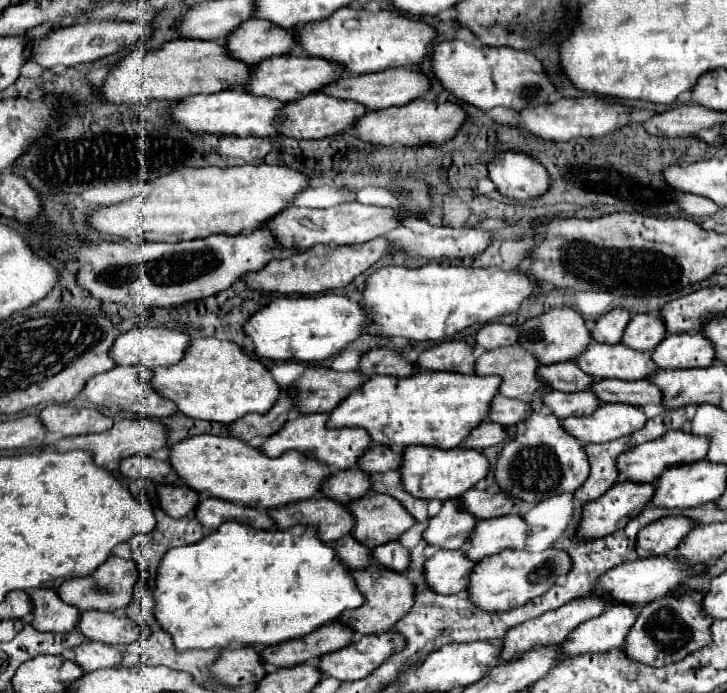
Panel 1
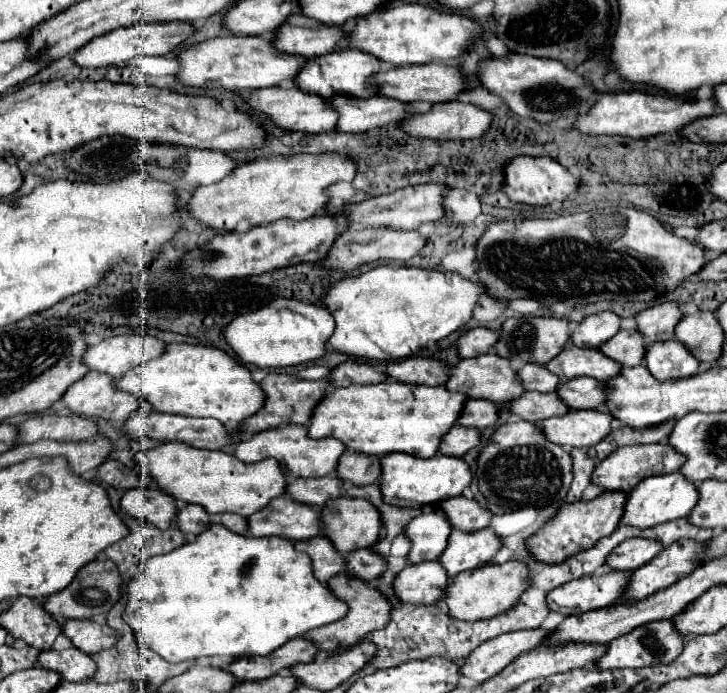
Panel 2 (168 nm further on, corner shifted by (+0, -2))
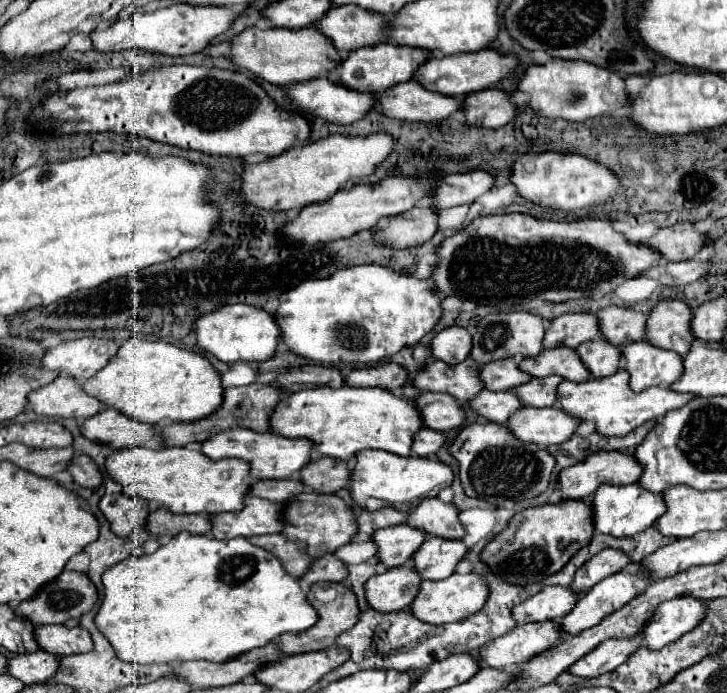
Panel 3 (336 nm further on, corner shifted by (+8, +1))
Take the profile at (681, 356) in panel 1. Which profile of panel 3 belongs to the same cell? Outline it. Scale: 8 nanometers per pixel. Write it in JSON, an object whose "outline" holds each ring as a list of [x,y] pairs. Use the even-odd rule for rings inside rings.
{"outline":[[[633,342],[621,348],[621,356],[625,358],[633,392],[651,386],[667,386],[681,378],[681,356],[677,352],[655,348],[649,342]]]}

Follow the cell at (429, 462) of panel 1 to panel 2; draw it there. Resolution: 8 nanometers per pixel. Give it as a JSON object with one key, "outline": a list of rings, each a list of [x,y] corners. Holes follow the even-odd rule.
{"outline":[[[395,452],[381,457],[381,467],[383,467],[381,475],[383,499],[385,503],[399,507],[429,505],[451,497],[459,497],[473,479],[469,465],[461,457],[449,457],[449,455],[435,455],[433,459],[413,459],[413,455]]]}

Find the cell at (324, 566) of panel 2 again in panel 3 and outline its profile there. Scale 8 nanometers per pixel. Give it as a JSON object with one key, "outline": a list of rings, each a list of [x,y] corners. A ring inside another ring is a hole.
{"outline":[[[269,534],[269,536],[251,536],[249,538],[251,544],[265,548],[267,552],[271,552],[273,556],[277,556],[277,560],[281,560],[285,572],[289,572],[291,576],[303,576],[309,570],[311,558],[305,554],[303,544],[291,544],[287,542],[285,536],[279,534]]]}

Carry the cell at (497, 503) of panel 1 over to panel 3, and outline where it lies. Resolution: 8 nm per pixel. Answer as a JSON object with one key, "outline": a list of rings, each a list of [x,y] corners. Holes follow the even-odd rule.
{"outline":[[[425,498],[409,514],[407,524],[437,538],[461,540],[465,536],[465,530],[459,524],[457,516],[459,510],[453,504],[441,504],[437,498]]]}

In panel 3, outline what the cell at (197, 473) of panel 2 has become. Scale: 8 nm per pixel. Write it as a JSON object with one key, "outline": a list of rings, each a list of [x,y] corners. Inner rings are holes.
{"outline":[[[125,448],[113,452],[105,460],[105,468],[109,478],[123,486],[125,496],[157,502],[173,514],[237,512],[249,492],[249,464],[233,458],[213,462],[205,454],[187,448]]]}

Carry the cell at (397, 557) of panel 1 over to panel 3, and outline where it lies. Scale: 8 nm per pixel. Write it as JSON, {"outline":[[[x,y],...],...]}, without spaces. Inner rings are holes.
{"outline":[[[333,554],[313,560],[309,566],[309,572],[303,576],[303,580],[309,586],[317,584],[317,582],[343,582],[345,578],[347,578],[347,568]]]}

